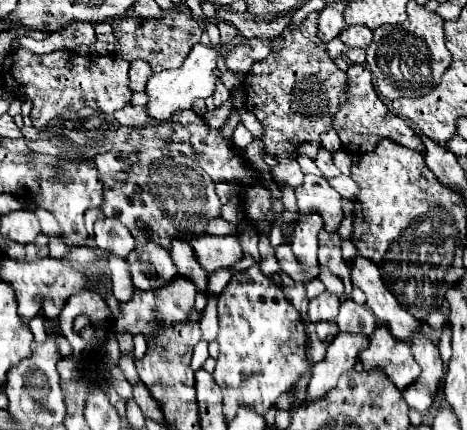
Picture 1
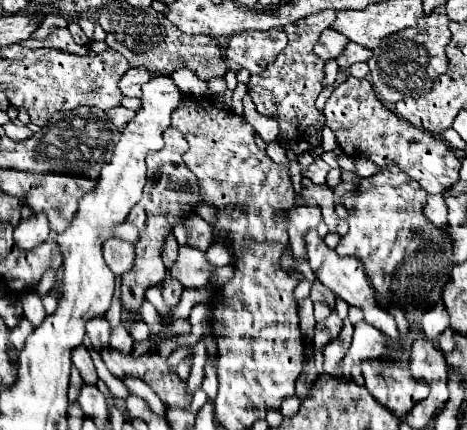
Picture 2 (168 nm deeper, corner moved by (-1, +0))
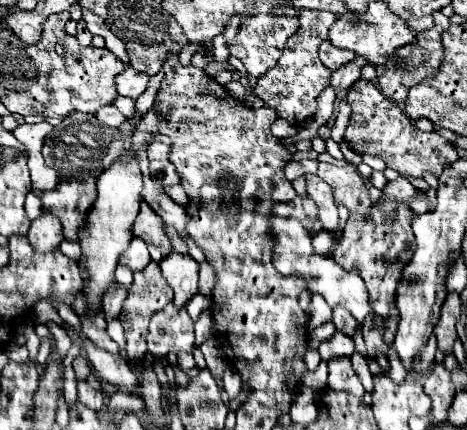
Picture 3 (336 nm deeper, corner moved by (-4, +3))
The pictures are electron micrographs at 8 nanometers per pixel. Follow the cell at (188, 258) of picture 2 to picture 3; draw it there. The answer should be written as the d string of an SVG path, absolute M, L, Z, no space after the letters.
M172 252L166 258L162 258L160 270L170 288L174 290L176 306L182 308L188 302L188 298L198 292L198 268L200 264L186 254Z

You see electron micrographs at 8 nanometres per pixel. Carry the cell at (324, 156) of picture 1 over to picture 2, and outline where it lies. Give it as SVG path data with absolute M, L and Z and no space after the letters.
M317 157L307 169L301 171L301 175L303 177L309 177L313 183L325 183L327 173L329 173L329 165L321 157Z

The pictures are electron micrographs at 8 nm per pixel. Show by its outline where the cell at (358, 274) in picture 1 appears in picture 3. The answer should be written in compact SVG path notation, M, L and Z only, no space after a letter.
M272 216L270 222L272 222L272 236L278 240L276 250L274 250L274 266L280 274L284 276L302 274L308 280L308 290L312 294L314 292L322 294L330 306L338 306L338 304L344 306L358 322L364 322L366 316L374 314L370 300L368 300L366 284L360 278L358 270L344 270L334 258L312 252L312 236L300 222L296 222L296 218Z

